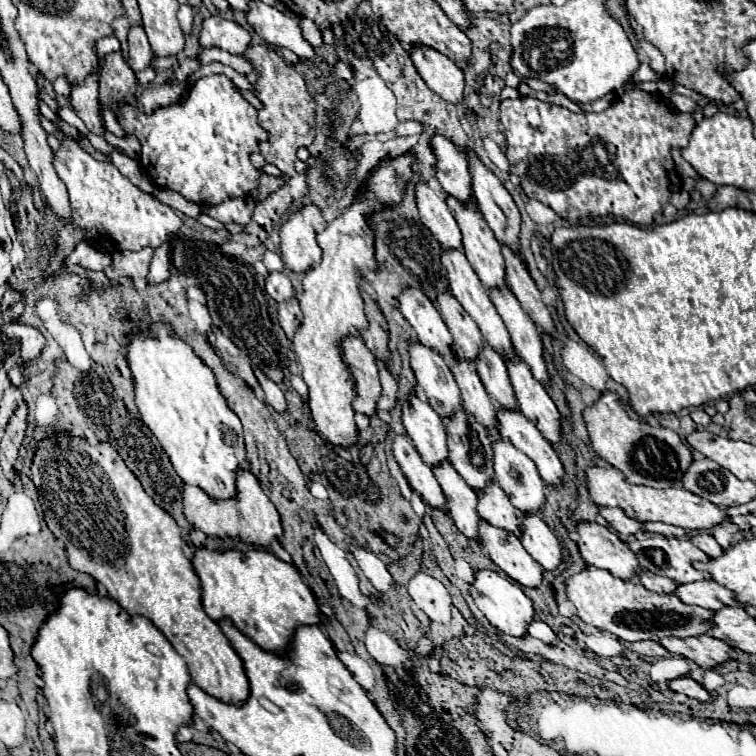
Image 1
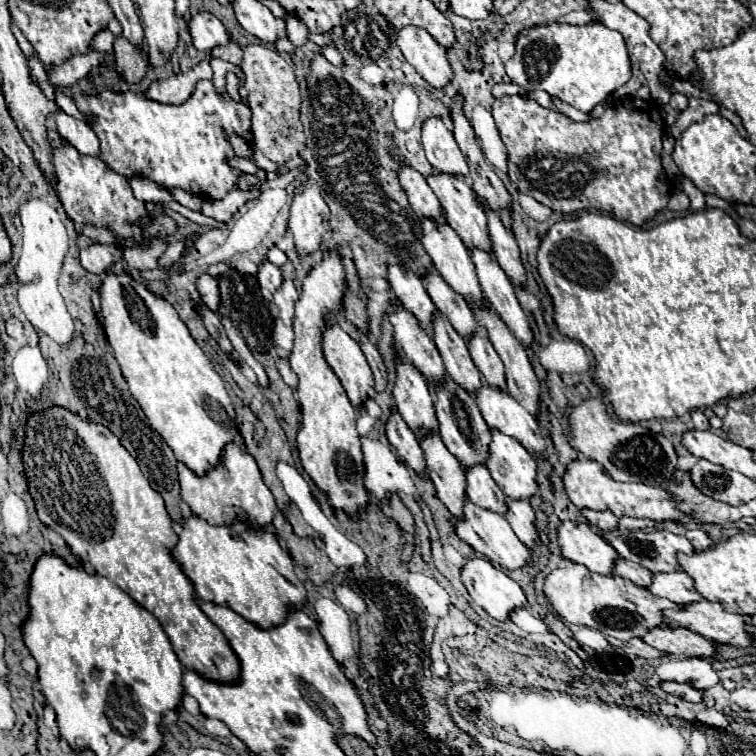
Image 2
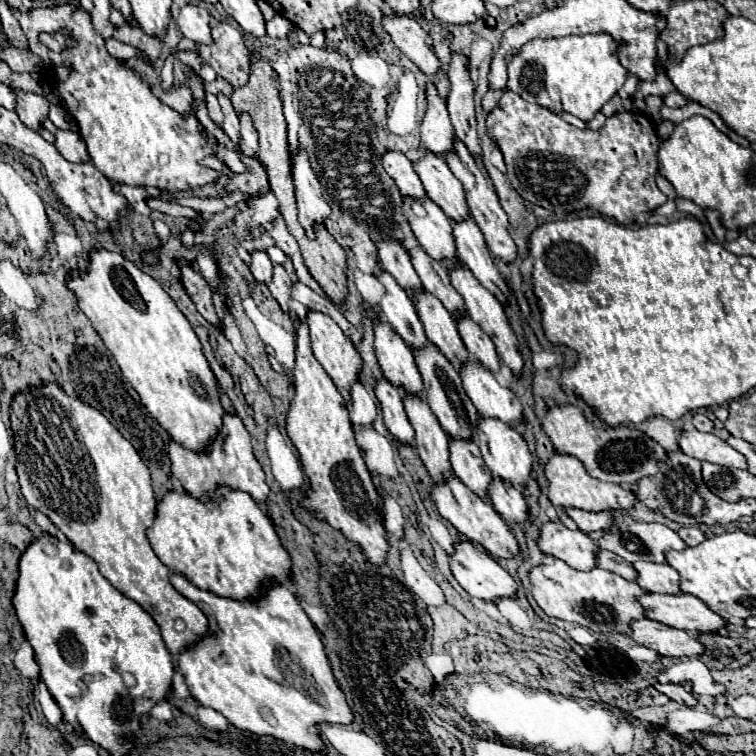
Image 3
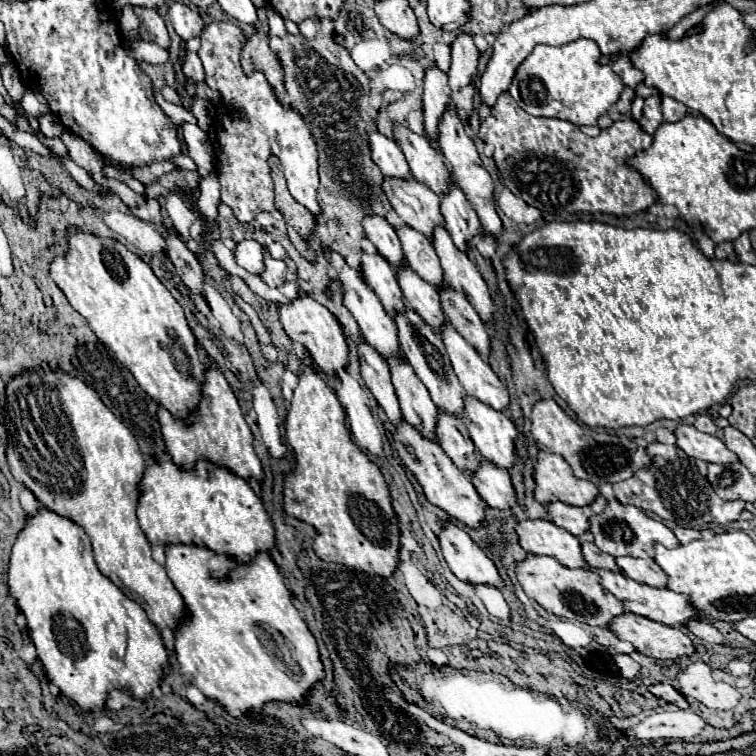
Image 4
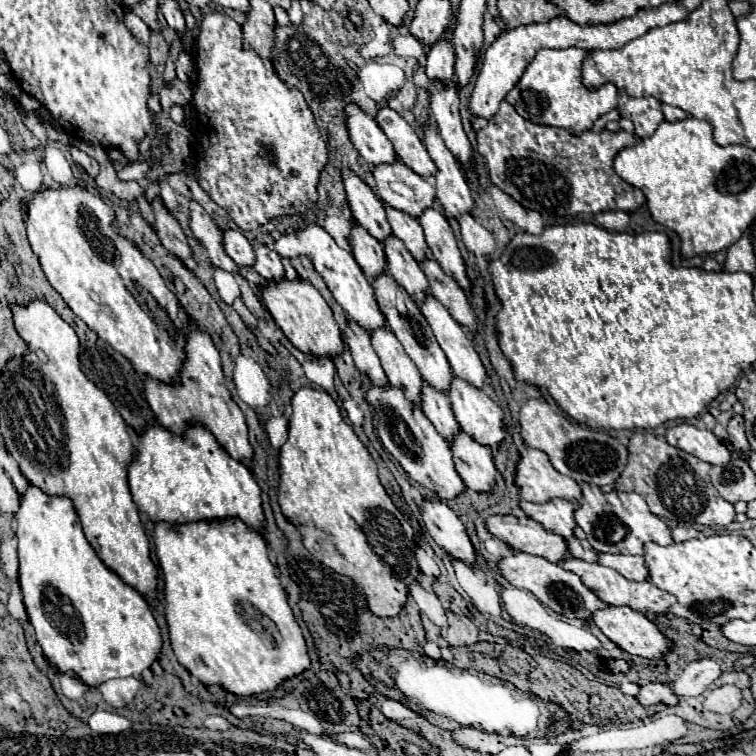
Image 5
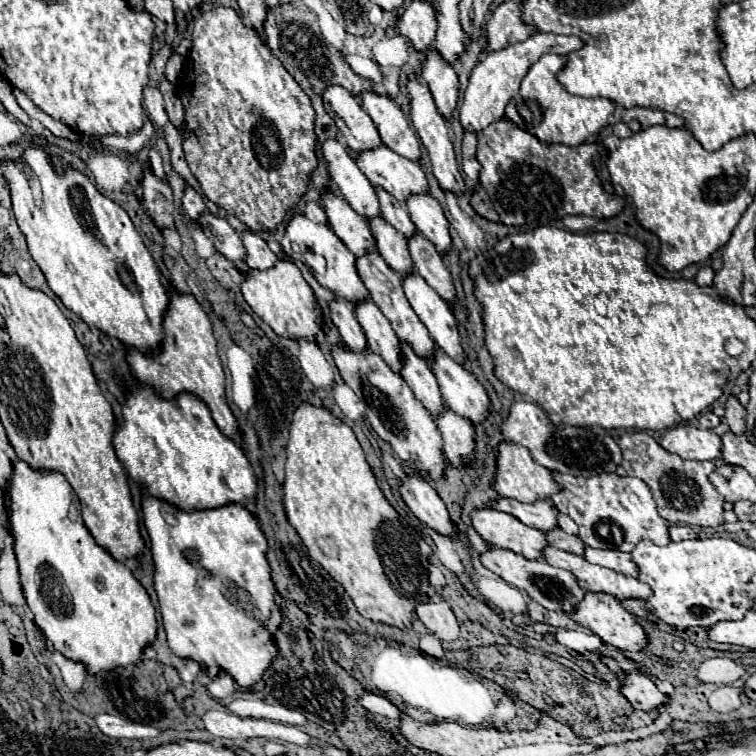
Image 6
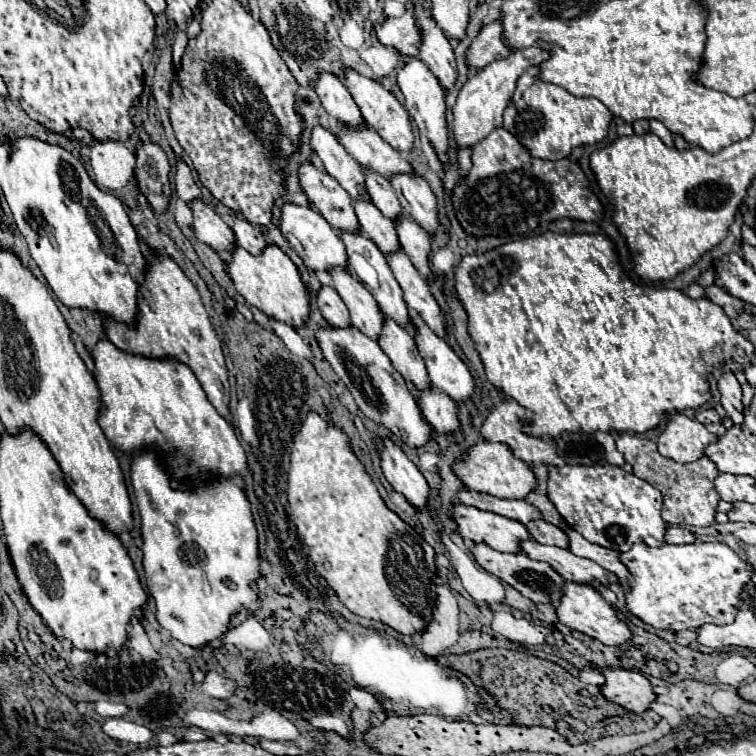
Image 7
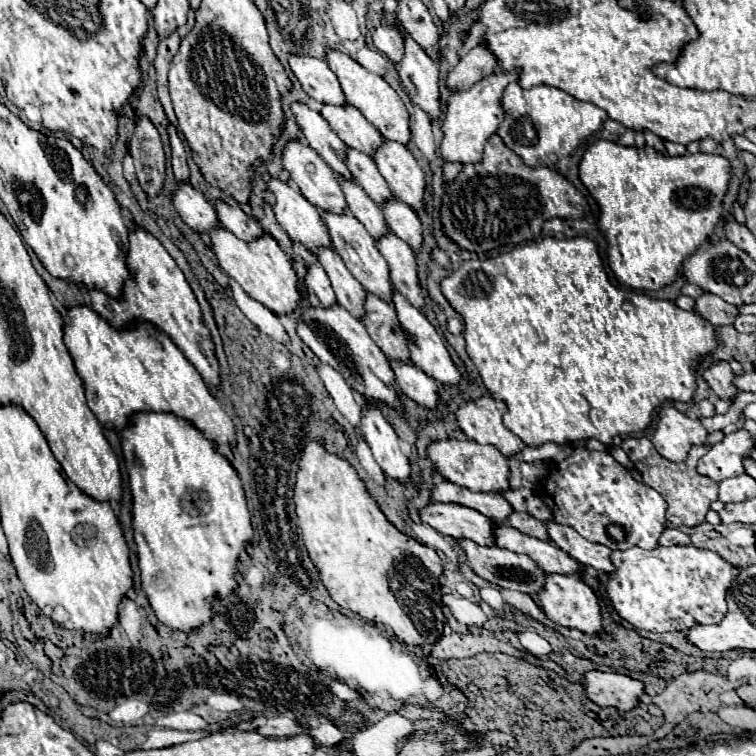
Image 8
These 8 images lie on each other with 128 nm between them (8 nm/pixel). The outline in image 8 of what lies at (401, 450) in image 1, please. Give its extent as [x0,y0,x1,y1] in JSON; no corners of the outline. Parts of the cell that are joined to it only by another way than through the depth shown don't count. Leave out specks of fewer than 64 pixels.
[304,262,336,306]

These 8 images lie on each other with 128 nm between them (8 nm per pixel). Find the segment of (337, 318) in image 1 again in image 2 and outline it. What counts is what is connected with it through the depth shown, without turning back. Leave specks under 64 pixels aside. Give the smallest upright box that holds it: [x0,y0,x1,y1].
[290,252,368,518]

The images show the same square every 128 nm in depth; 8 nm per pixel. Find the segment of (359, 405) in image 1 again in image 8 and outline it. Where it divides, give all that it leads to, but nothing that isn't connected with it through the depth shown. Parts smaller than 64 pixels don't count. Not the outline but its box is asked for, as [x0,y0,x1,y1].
[210,226,300,314]

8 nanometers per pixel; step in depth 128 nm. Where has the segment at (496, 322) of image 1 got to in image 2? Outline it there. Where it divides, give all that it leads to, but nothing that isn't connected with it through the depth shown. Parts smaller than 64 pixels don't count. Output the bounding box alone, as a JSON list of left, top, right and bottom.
[422,218,484,306]

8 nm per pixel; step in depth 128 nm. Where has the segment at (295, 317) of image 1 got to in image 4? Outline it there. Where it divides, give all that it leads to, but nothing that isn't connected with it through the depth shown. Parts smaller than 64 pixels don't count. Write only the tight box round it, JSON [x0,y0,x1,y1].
[260,252,286,286]

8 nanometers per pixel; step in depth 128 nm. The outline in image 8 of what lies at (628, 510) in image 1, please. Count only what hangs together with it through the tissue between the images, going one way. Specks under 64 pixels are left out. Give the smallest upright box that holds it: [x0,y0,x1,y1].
[426,440,508,492]

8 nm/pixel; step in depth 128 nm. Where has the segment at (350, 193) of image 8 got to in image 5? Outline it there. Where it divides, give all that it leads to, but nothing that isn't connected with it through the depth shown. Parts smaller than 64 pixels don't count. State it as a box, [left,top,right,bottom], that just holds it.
[384,234,428,302]

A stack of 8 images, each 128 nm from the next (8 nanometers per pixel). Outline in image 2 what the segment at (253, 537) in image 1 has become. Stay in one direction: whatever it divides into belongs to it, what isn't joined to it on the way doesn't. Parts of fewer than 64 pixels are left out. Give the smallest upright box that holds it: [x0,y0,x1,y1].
[176,442,276,528]

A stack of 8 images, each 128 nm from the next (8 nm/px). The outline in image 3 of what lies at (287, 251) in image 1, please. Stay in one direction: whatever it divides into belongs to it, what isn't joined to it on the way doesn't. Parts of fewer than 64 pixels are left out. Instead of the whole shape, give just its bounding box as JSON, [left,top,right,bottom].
[292,148,330,236]

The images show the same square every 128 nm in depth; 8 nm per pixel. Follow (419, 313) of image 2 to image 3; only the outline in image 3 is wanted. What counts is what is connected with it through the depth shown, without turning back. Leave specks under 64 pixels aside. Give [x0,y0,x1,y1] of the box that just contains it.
[376,238,422,290]

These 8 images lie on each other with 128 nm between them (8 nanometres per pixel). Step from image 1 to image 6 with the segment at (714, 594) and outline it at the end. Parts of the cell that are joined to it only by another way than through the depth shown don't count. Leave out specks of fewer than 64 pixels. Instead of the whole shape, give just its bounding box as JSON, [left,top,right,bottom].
[584,546,638,578]

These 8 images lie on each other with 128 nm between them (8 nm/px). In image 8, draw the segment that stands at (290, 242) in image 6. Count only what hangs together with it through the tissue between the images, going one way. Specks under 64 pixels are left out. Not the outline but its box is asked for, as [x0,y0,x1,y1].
[262,172,330,254]

